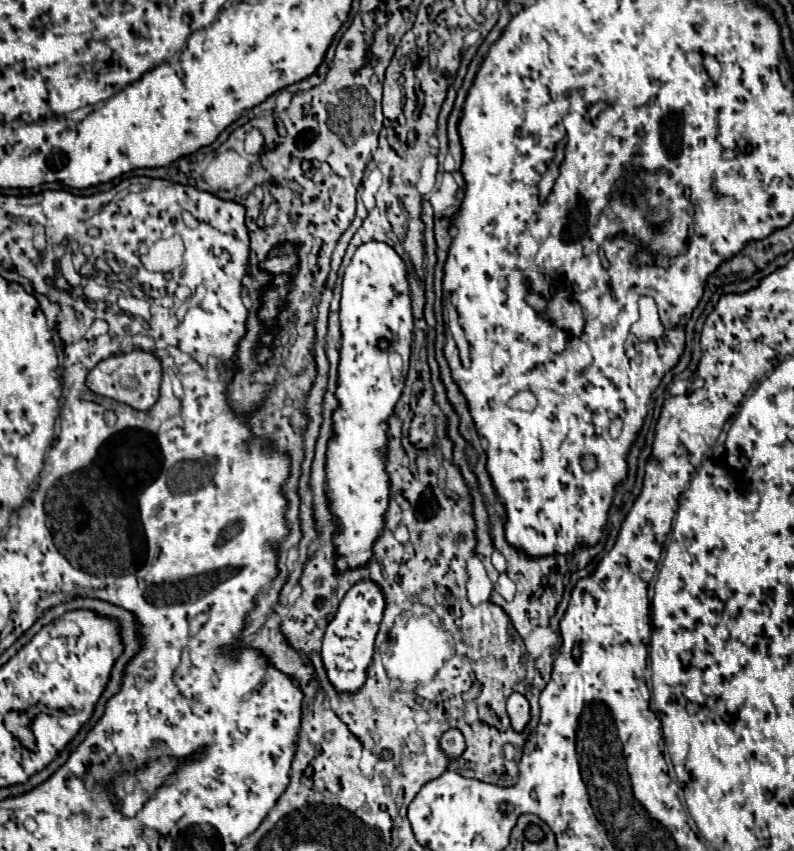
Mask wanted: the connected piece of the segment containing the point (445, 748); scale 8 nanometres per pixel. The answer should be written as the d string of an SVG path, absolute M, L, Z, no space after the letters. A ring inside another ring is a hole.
M450 728L448 732L444 732L444 736L440 738L440 748L442 752L448 756L448 760L458 760L464 754L464 736L460 730Z

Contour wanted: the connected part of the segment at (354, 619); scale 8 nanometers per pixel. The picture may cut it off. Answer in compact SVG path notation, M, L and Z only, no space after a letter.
M358 582L348 590L344 600L338 606L336 616L326 628L322 642L322 662L328 674L328 680L338 692L358 692L368 678L368 667L374 653L374 642L382 620L384 596L380 586L374 582Z

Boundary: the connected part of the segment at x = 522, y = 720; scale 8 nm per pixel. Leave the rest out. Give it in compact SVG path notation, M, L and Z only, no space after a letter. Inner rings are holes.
M512 694L508 698L506 708L508 708L512 728L516 732L522 732L528 726L528 720L530 720L530 704L528 704L528 700L522 694Z

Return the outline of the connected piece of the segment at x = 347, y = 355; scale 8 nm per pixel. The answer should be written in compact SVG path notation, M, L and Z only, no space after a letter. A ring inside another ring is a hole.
M366 242L362 246L358 246L358 250L354 252L346 272L344 272L344 282L342 282L342 300L340 300L340 330L342 330L342 348L340 348L340 364L338 364L338 384L336 384L336 400L338 406L332 414L332 438L328 440L328 450L326 450L326 500L328 500L328 508L334 516L334 522L338 526L338 534L336 534L336 572L346 572L348 568L356 570L356 568L364 568L368 566L368 560L372 560L372 548L376 544L376 540L382 536L384 532L384 512L388 512L388 500L390 500L390 488L388 488L388 472L384 472L384 440L388 434L388 416L392 416L396 402L402 396L402 386L406 382L406 374L408 374L408 360L410 360L410 344L412 344L412 308L410 308L410 292L408 292L408 278L406 278L406 268L404 268L404 260L394 252L392 246L384 244L384 242ZM380 340L388 340L388 348L382 350L378 346Z

